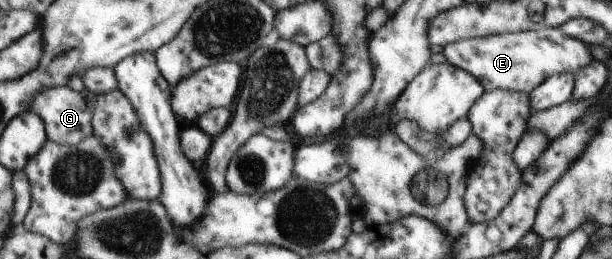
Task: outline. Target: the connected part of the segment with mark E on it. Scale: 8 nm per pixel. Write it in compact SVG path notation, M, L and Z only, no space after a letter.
M557 27L525 30L516 33L487 35L445 45L442 55L461 70L474 75L485 91L507 89L530 93L548 76L557 73L574 75L594 60L589 45L563 34Z

